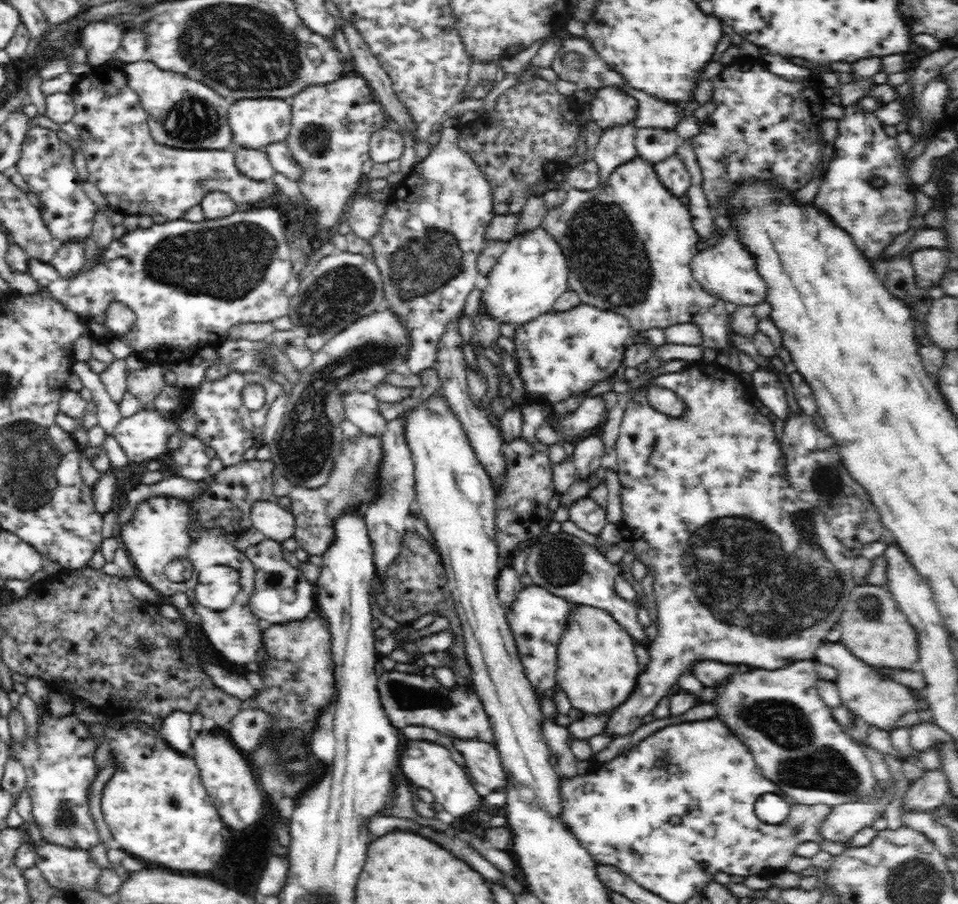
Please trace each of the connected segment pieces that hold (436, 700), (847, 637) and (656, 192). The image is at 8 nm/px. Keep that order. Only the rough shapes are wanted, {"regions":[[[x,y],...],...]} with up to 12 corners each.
{"regions":[[[384,670],[380,702],[398,728],[493,742],[477,693]],[[880,585],[852,588],[842,642],[874,668],[916,670],[917,632]],[[637,156],[558,241],[567,290],[632,335],[732,345],[690,211]]]}

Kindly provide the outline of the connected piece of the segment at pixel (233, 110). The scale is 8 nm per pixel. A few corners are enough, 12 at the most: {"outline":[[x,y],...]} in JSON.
{"outline":[[284,99],[230,106],[238,148],[264,150],[286,140],[292,113]]}

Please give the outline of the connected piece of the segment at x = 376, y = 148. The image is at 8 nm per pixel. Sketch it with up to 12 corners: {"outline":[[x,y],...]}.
{"outline":[[382,127],[370,137],[376,163],[400,160],[405,139]]}

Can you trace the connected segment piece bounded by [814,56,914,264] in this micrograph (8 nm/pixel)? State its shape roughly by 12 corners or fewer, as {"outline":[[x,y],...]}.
{"outline":[[881,57],[849,63],[825,174],[814,204],[870,262],[908,230],[914,194],[874,192],[902,160],[860,104]]}

